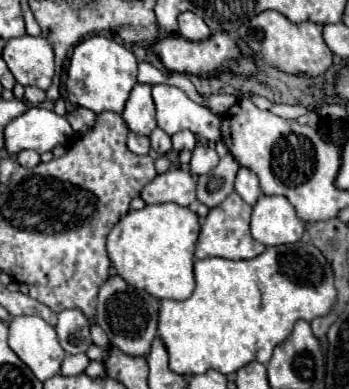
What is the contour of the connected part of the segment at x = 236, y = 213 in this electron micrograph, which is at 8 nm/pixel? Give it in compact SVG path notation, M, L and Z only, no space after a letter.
M232 192L220 206L212 208L202 224L202 232L196 244L196 258L220 256L228 260L248 260L262 254L266 246L256 242L250 236L250 212L252 212L252 206L246 204L236 192Z

